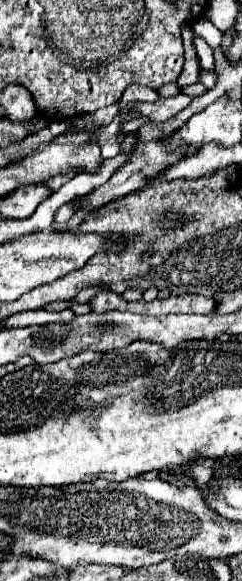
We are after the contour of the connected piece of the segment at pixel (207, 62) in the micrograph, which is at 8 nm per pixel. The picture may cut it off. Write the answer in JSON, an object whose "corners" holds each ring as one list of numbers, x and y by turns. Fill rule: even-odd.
{"corners":[[193,37,193,45,195,45,195,53,199,57,199,65,203,71,213,71,215,65,213,65,213,49,201,39,201,37]]}

